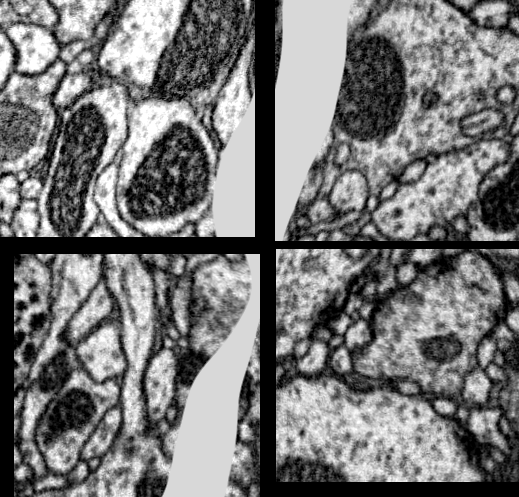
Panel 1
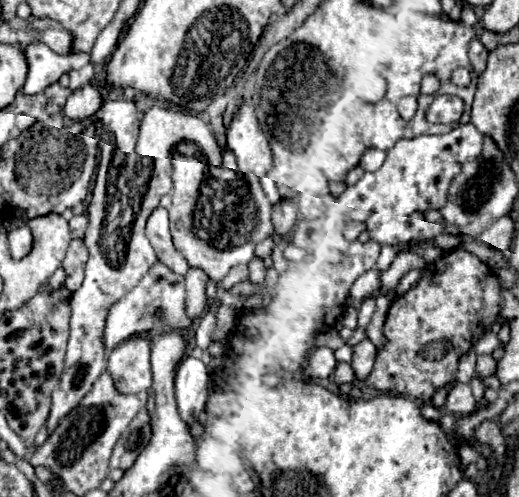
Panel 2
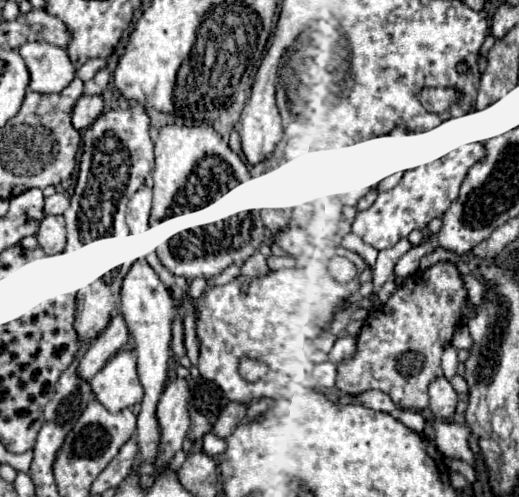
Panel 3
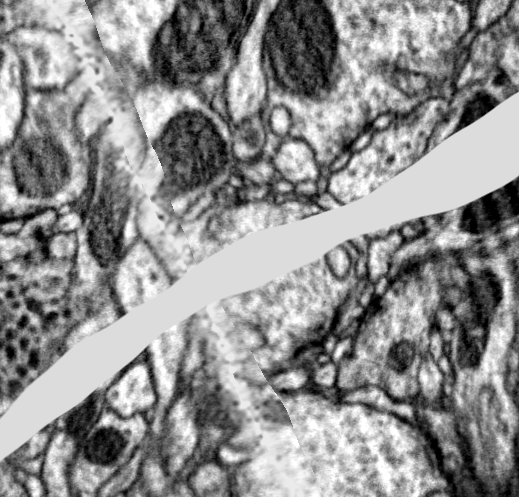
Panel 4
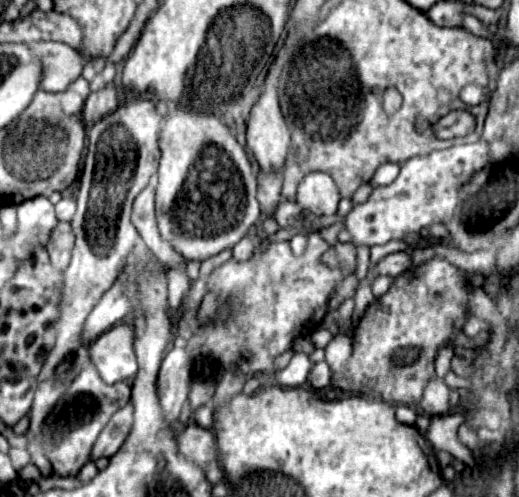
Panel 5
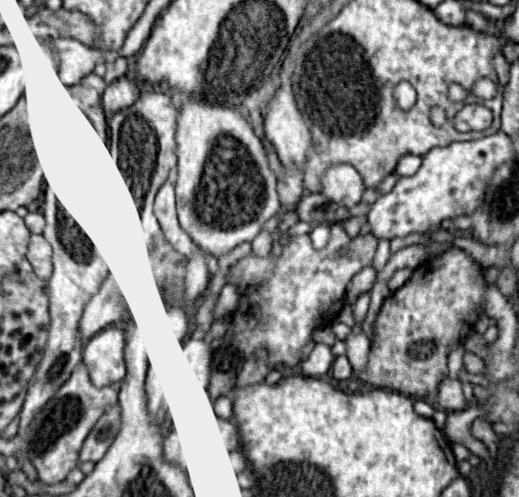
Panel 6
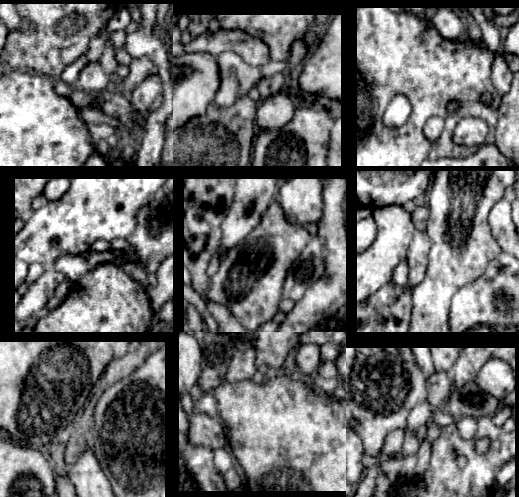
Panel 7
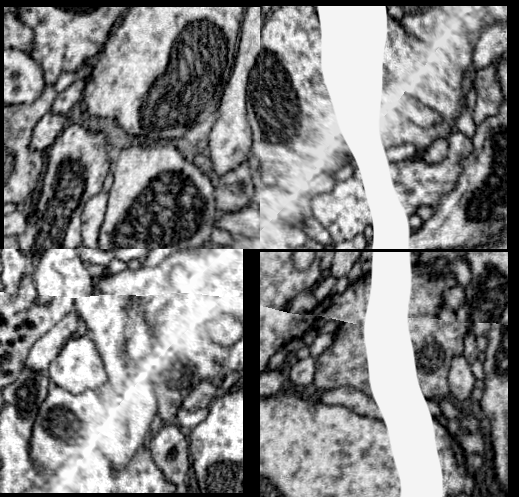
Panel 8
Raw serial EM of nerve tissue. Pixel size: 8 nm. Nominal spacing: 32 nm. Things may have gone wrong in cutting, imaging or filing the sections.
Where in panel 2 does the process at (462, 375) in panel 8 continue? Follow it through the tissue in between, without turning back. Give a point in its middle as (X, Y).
(461, 403)

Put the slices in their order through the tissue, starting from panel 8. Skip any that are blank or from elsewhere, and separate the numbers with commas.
8, 4, 3, 1, 5, 6, 2, 7

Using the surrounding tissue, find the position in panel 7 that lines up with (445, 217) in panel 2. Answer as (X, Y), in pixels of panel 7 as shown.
(128, 245)

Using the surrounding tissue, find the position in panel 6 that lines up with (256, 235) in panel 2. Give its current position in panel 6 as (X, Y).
(261, 212)

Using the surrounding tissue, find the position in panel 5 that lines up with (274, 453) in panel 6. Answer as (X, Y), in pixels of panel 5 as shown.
(250, 463)

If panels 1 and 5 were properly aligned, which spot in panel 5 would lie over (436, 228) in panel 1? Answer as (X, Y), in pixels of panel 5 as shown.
(410, 232)

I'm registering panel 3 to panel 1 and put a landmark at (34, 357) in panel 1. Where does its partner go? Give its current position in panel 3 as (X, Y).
(51, 390)

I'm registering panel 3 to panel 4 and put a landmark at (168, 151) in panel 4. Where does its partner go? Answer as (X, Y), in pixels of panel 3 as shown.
(191, 201)

